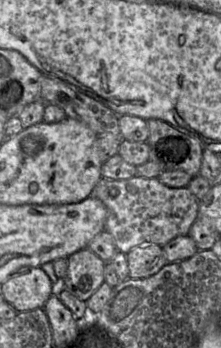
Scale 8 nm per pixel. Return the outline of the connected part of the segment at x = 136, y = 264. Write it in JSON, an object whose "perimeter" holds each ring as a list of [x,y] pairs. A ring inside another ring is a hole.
{"perimeter":[[[142,244],[133,247],[127,254],[129,277],[132,279],[147,278],[156,274],[168,264],[163,246]]]}

